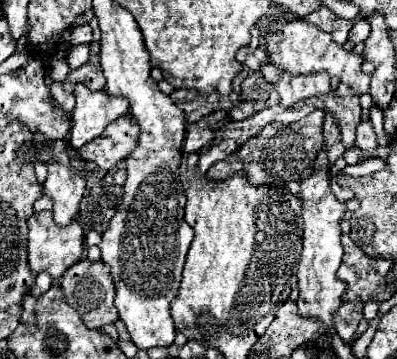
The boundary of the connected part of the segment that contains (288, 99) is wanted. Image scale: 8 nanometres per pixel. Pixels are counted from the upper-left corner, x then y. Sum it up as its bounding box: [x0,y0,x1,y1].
[260,64,331,106]

